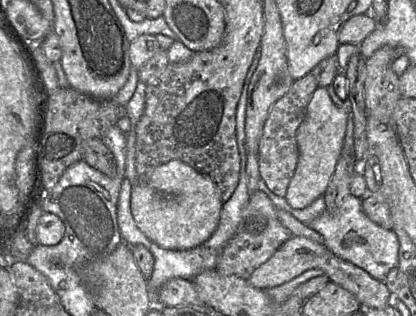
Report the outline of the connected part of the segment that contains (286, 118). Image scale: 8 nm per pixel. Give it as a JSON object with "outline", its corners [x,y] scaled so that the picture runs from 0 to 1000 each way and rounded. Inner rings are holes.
{"outline":[[[750,231],[707,253],[695,288],[649,345],[623,453],[620,519],[625,563],[661,617],[683,623],[716,513],[714,415],[731,380],[738,332],[767,275]]]}

